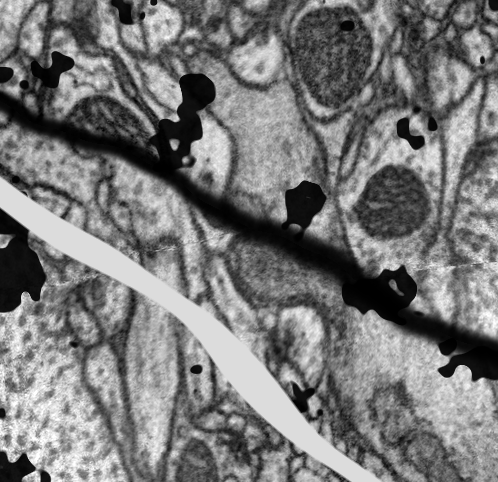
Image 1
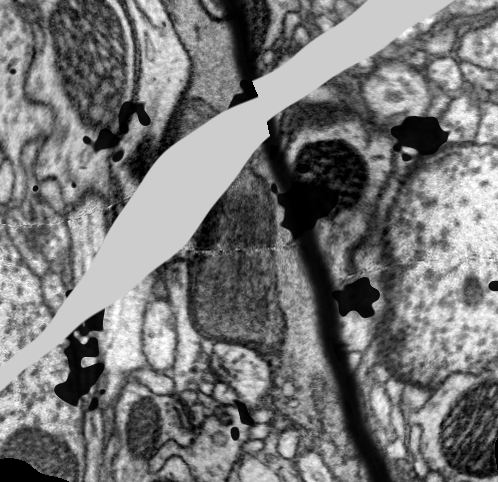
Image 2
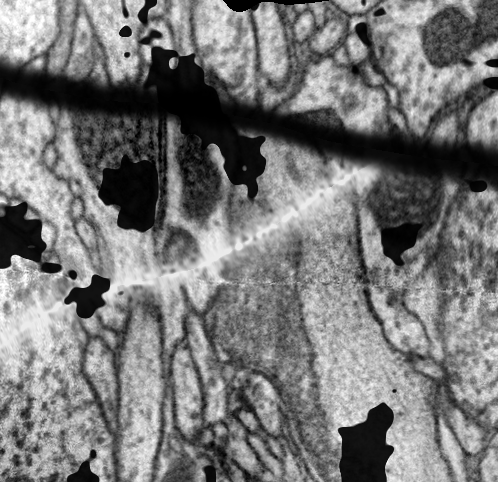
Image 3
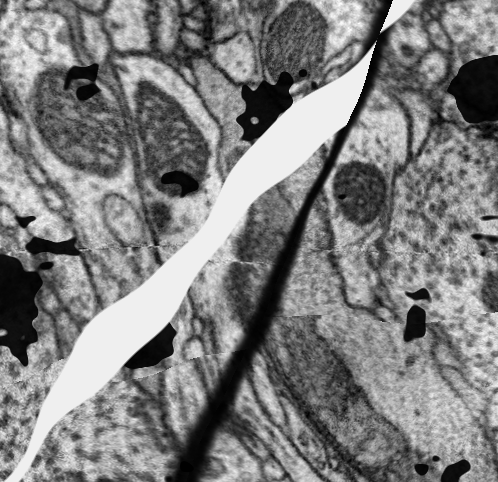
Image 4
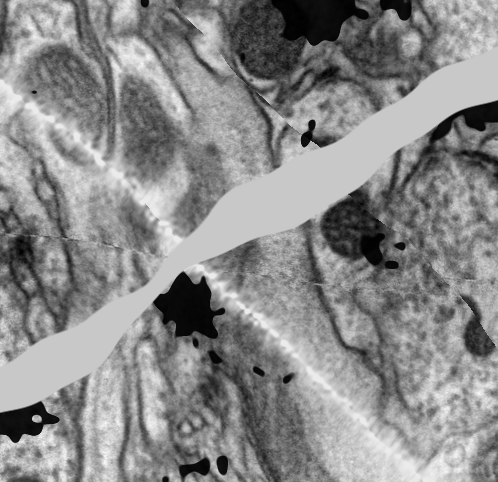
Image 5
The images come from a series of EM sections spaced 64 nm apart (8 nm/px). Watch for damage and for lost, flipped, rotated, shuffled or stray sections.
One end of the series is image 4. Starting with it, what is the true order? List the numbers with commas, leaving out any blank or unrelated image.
4, 5, 3, 1, 2

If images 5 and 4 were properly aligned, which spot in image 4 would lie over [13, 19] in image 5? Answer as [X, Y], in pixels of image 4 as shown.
[4, 40]

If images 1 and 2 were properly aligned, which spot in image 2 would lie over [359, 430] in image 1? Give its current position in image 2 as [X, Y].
[310, 445]

